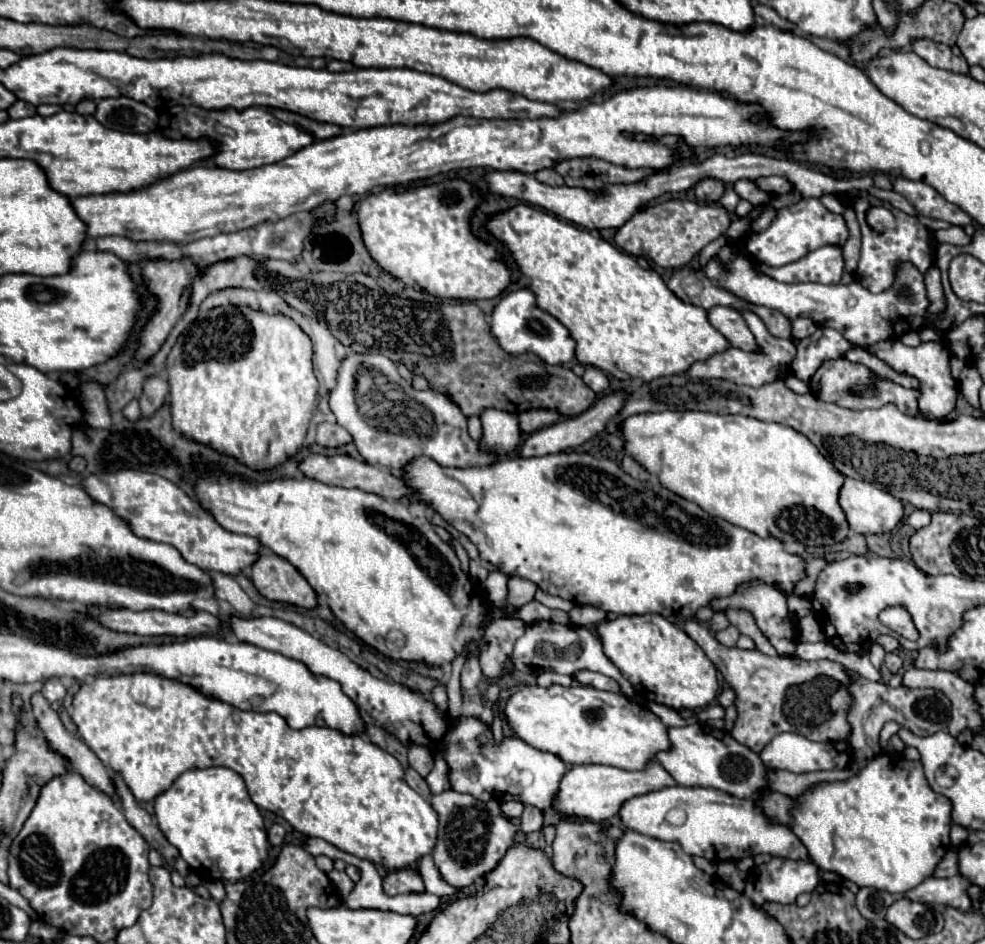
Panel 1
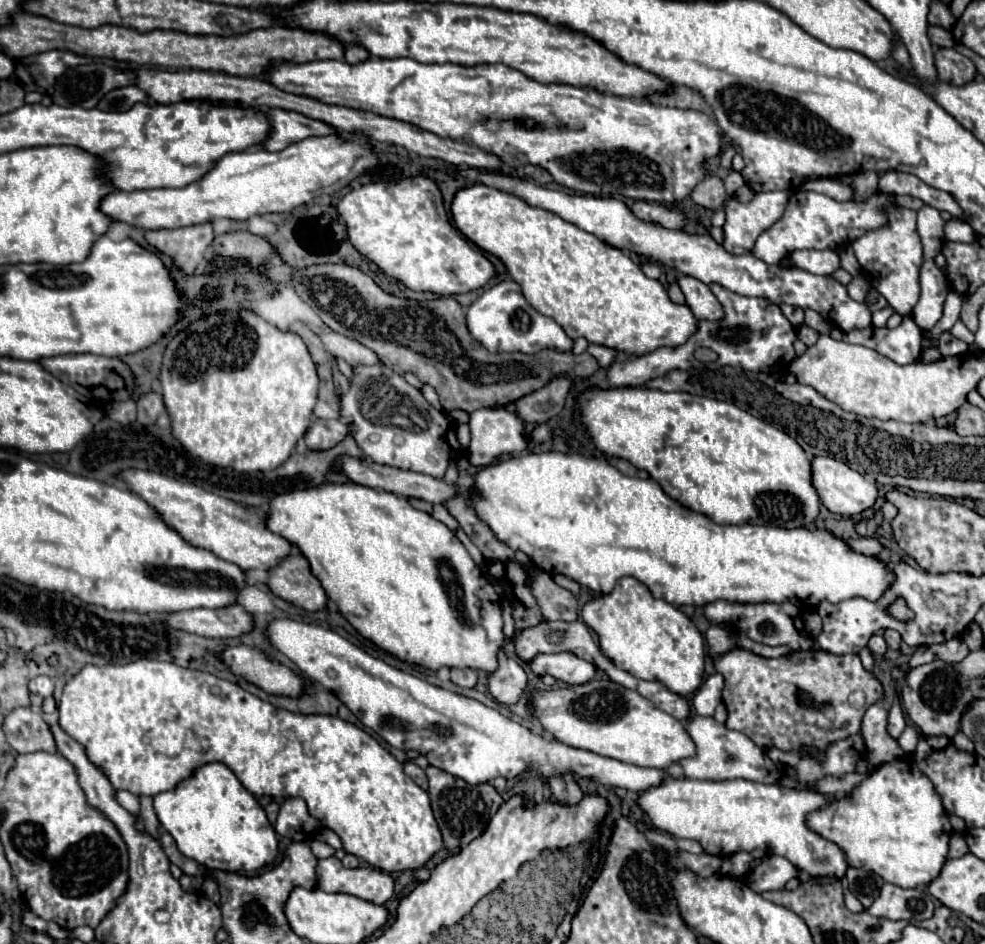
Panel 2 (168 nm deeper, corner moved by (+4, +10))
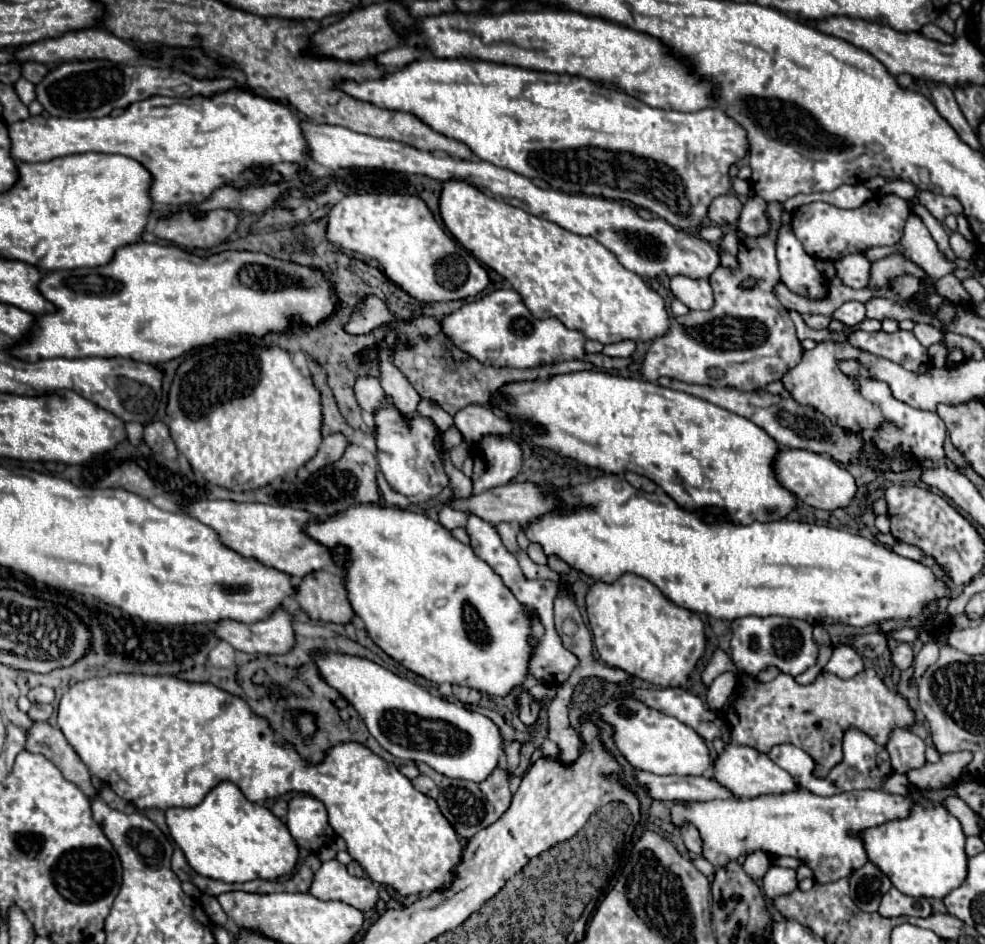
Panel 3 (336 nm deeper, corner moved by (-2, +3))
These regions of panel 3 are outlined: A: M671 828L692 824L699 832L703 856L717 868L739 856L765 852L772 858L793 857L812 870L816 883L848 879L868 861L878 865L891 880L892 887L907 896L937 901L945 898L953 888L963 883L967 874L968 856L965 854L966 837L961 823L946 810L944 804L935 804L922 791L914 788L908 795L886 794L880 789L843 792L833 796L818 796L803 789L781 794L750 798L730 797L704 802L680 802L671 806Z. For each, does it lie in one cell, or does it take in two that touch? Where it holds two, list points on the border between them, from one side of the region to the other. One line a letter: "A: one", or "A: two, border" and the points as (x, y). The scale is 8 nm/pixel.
A: two, border (908, 795), (911, 802), (907, 815), (865, 827), (857, 834), (868, 860)

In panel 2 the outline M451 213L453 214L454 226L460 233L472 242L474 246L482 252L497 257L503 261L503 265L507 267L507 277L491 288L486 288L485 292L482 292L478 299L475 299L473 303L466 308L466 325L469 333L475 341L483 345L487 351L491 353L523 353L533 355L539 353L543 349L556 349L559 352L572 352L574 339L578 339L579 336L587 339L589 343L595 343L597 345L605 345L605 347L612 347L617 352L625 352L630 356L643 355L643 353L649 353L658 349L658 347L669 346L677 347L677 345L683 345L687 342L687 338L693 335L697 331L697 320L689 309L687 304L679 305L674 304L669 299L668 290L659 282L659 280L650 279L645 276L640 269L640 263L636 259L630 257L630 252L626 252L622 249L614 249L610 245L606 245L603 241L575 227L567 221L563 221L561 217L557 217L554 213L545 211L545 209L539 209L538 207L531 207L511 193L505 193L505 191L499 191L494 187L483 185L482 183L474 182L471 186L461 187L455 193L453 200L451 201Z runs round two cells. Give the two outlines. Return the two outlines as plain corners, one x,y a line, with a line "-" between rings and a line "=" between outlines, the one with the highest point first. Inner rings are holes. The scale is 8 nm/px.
474,182
471,186
461,187
457,190
457,193
455,193
451,201
451,213
453,214
453,221
455,221
455,228
458,229
469,242
472,242
474,246
482,250
482,252
486,254
491,253
491,255
494,255
497,259
501,259
503,265
507,267
507,277
519,284
527,303
529,303
531,307
534,307
538,313
555,320
571,339
578,339
580,336
587,339
589,343
605,345
605,347
612,347
612,349
617,350
617,352
623,351
630,356
636,356
649,353
649,351
658,349
658,347
677,347
677,345
683,345
683,343
687,342
687,338
697,331
697,320
693,312
691,312
691,309
689,309
689,306
687,306
687,304
674,304
673,301
669,299
668,290
664,288
659,280
650,279
645,276
640,269
639,261
636,259
633,260
633,258
630,257
630,252
626,252
622,249
614,249
614,247
606,245
603,241
591,235
591,233
587,233
587,231
583,231
579,229
579,227
575,227
575,225
567,223
567,221
563,221
561,217
557,217
554,213
545,211
545,209
539,209
538,207
531,207
527,205
525,201
515,197
515,195
511,195
511,193
505,193
505,191
499,191
499,189
494,189
494,187
489,187
477,182
=
511,279
486,288
478,299
466,308
467,329
475,341
491,353
523,353
533,355
543,349
572,352
574,339
551,317
538,313
523,295
519,284

